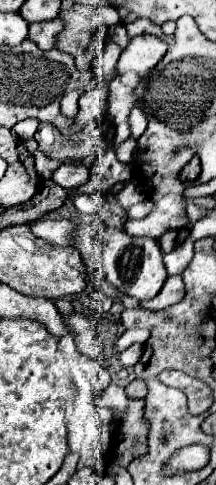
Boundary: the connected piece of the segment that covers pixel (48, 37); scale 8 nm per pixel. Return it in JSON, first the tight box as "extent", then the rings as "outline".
{"extent":[29,16,65,50],"outline":[[[57,16],[49,22],[33,22],[29,24],[29,40],[33,40],[43,50],[51,50],[55,48],[57,32],[61,32],[63,24],[65,24],[63,16]]]}

